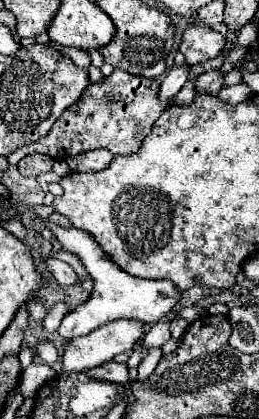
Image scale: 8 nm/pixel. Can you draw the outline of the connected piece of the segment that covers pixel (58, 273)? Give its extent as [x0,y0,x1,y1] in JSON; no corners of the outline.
[46,258,78,286]

